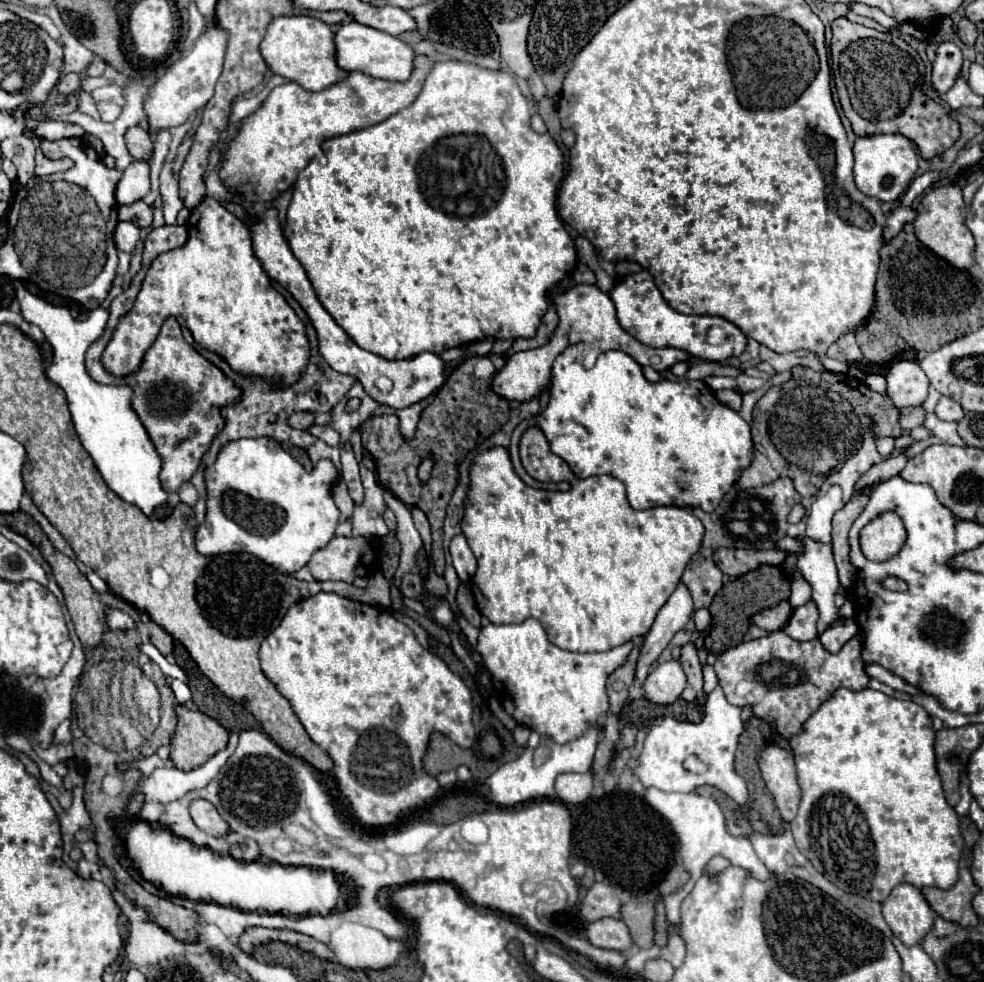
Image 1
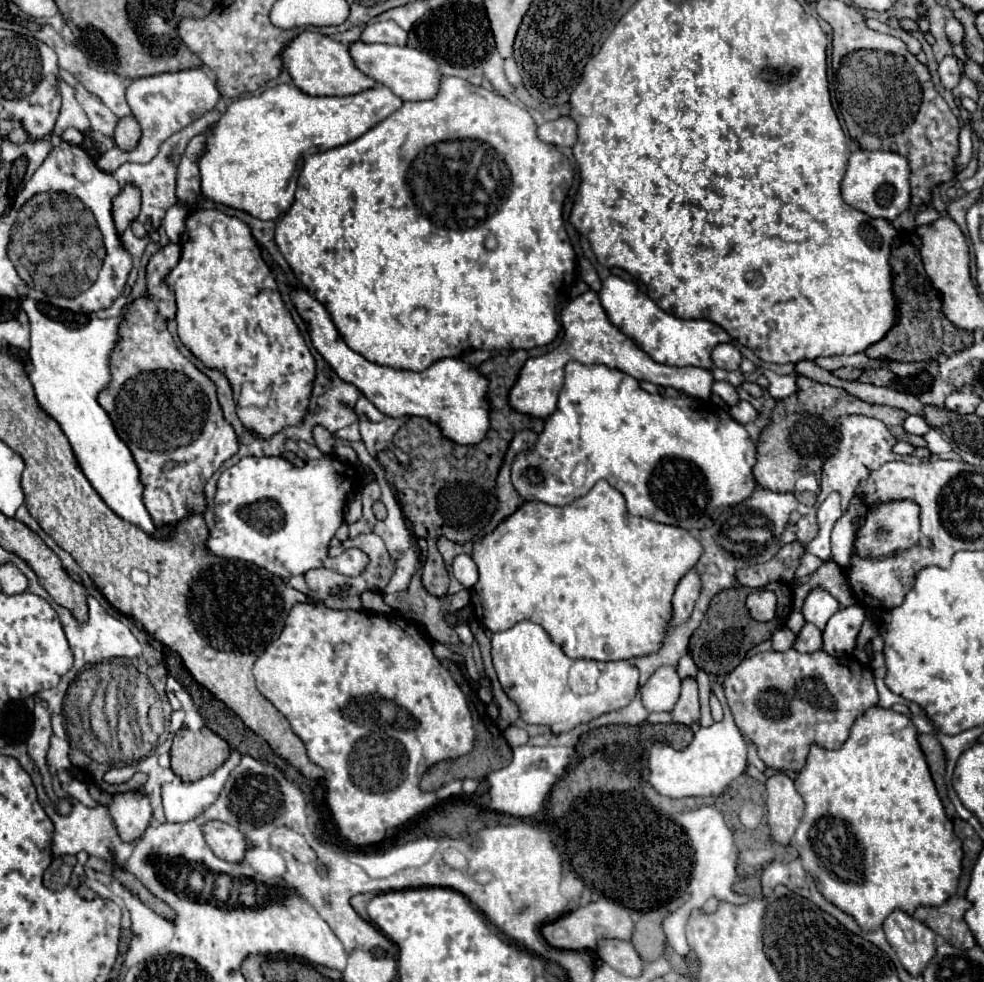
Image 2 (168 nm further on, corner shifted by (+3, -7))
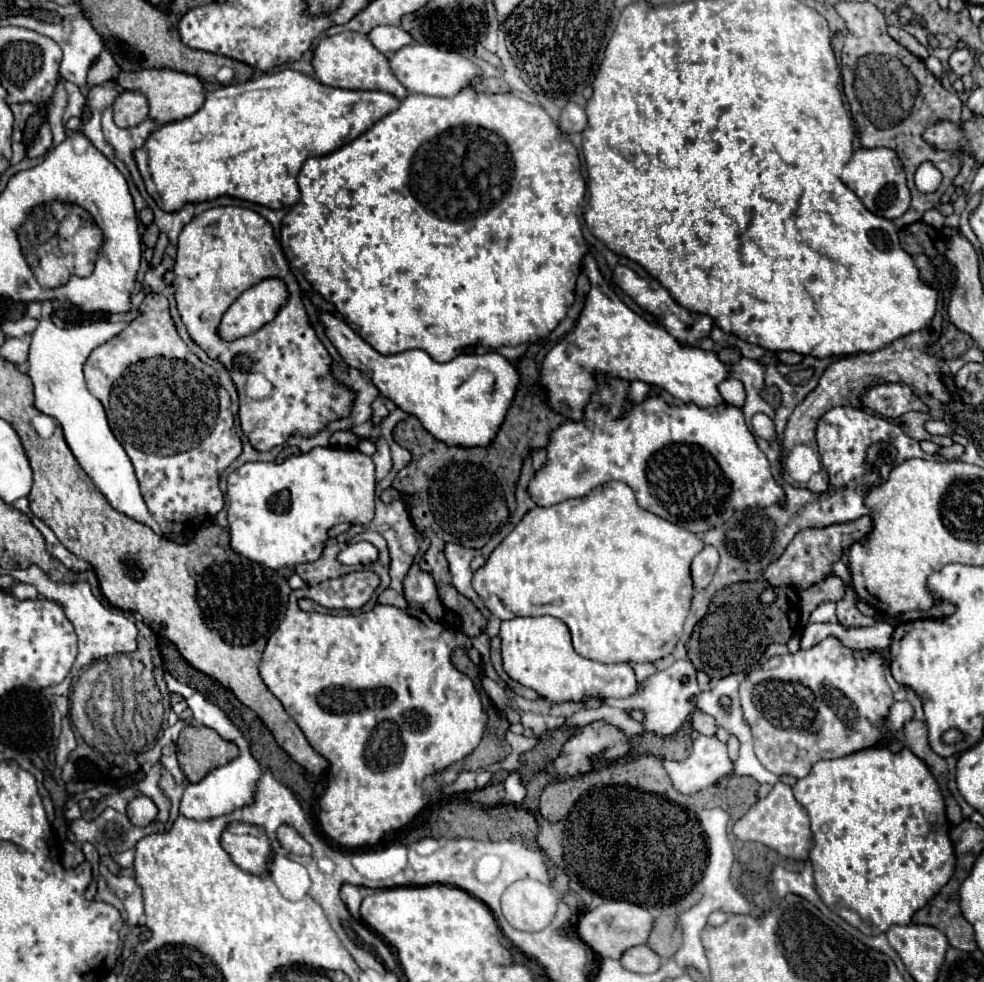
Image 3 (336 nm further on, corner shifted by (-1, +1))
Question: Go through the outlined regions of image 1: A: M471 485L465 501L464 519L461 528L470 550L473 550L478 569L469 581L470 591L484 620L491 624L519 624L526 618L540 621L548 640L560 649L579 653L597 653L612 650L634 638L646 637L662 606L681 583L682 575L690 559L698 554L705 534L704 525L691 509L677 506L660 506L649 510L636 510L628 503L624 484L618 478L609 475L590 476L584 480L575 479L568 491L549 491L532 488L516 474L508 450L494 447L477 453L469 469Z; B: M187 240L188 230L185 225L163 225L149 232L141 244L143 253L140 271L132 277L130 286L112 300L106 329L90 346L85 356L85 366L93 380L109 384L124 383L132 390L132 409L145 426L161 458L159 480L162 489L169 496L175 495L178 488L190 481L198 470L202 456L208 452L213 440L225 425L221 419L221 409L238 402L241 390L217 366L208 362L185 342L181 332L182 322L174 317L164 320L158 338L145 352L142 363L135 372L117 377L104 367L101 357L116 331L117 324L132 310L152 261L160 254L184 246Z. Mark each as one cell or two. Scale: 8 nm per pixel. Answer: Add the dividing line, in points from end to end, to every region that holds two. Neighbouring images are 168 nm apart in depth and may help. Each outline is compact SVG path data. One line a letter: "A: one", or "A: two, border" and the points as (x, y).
A: one
B: one

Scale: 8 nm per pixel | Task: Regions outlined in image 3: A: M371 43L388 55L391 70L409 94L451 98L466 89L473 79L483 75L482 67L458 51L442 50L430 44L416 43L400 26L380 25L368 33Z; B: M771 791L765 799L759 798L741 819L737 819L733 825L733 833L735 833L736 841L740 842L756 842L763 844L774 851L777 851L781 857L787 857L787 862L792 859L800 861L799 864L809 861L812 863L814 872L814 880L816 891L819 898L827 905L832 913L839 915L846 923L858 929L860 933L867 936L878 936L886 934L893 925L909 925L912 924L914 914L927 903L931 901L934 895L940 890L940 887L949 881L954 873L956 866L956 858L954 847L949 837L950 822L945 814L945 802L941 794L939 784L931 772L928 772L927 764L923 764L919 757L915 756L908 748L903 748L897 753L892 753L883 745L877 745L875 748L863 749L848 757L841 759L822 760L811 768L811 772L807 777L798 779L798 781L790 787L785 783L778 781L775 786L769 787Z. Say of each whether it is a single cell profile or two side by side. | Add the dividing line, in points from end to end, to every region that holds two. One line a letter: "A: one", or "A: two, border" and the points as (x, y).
A: two, border (415, 43), (403, 46), (387, 54)
B: two, border (792, 787), (794, 798), (809, 819), (812, 833), (809, 860)

